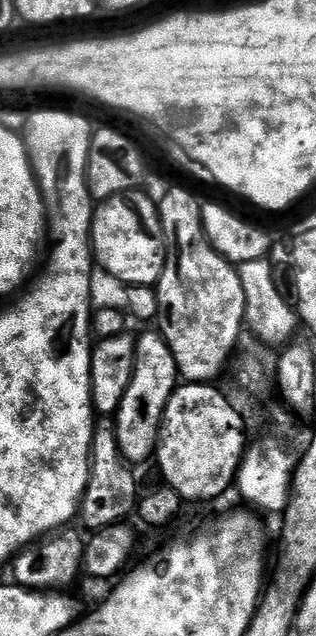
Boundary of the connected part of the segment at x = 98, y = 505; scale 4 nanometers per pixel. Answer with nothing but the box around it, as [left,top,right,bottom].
[80,415,138,531]

